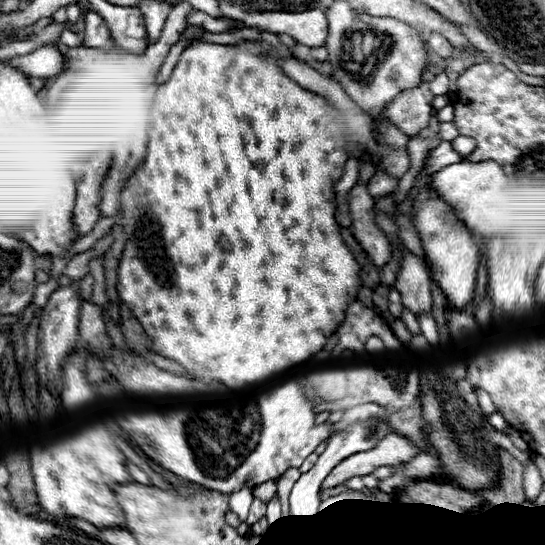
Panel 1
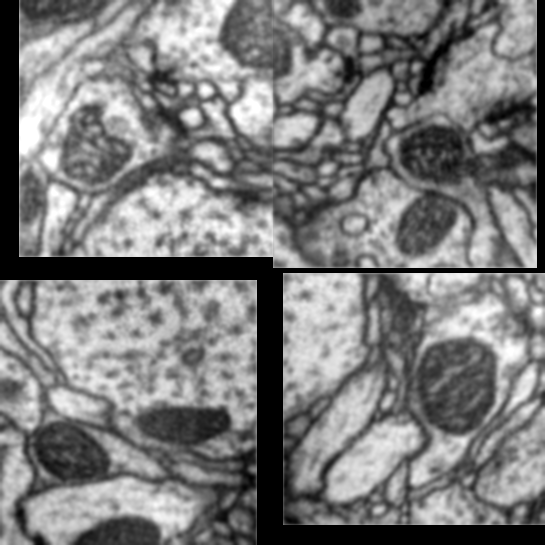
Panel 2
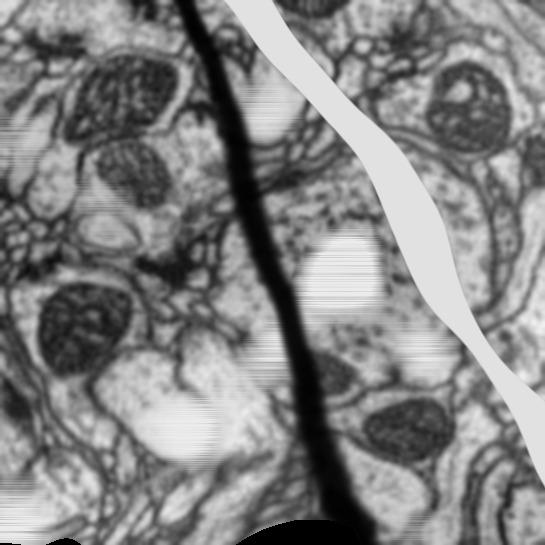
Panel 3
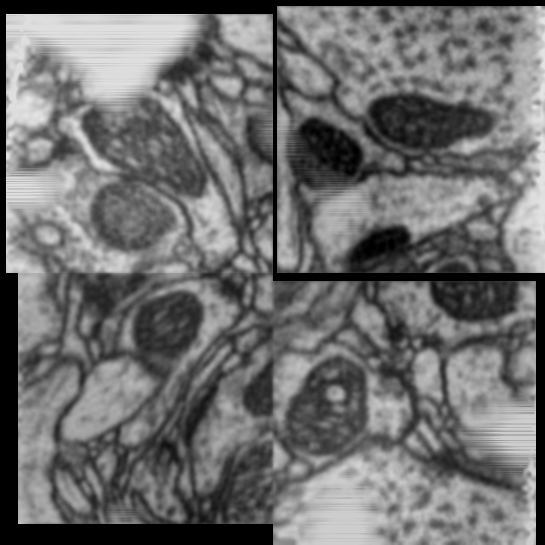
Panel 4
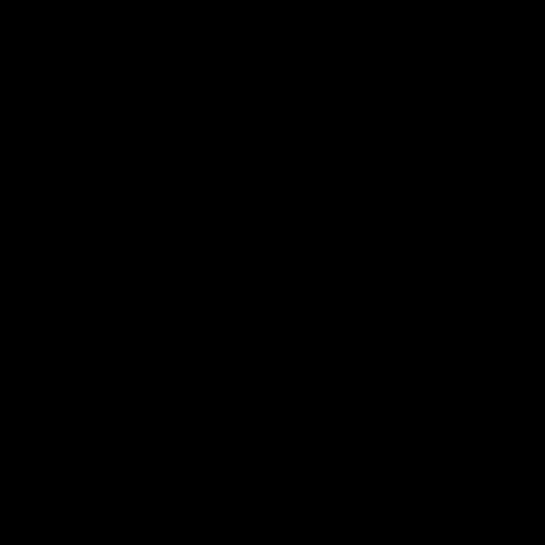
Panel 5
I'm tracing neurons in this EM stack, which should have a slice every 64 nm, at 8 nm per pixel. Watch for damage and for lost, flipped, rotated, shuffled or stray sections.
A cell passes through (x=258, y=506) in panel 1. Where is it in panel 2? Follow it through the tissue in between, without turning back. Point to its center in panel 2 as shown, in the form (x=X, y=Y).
(x=544, y=380)

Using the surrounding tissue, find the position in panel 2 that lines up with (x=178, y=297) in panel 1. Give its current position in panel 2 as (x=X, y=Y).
(x=234, y=411)

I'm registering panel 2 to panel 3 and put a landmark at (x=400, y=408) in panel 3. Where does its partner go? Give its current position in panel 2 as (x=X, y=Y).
(x=81, y=436)

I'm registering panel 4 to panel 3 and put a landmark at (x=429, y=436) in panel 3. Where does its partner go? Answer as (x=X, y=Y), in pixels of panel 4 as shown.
(x=305, y=157)

